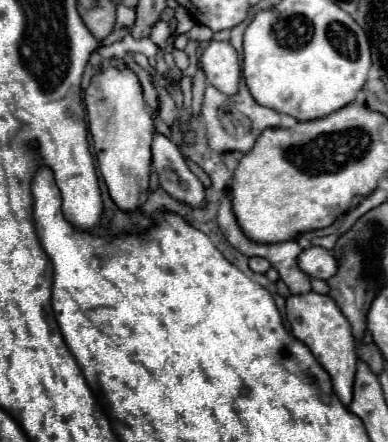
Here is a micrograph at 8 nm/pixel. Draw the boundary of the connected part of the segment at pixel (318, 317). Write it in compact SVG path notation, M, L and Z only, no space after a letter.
M306 292L306 294L286 298L286 314L288 314L288 324L292 330L292 336L310 348L310 352L320 362L320 366L330 374L334 394L340 398L340 402L344 406L350 406L352 394L354 394L352 386L354 386L358 358L356 358L356 350L354 350L354 338L350 332L350 324L342 316L340 308L336 308L336 304L330 296Z

